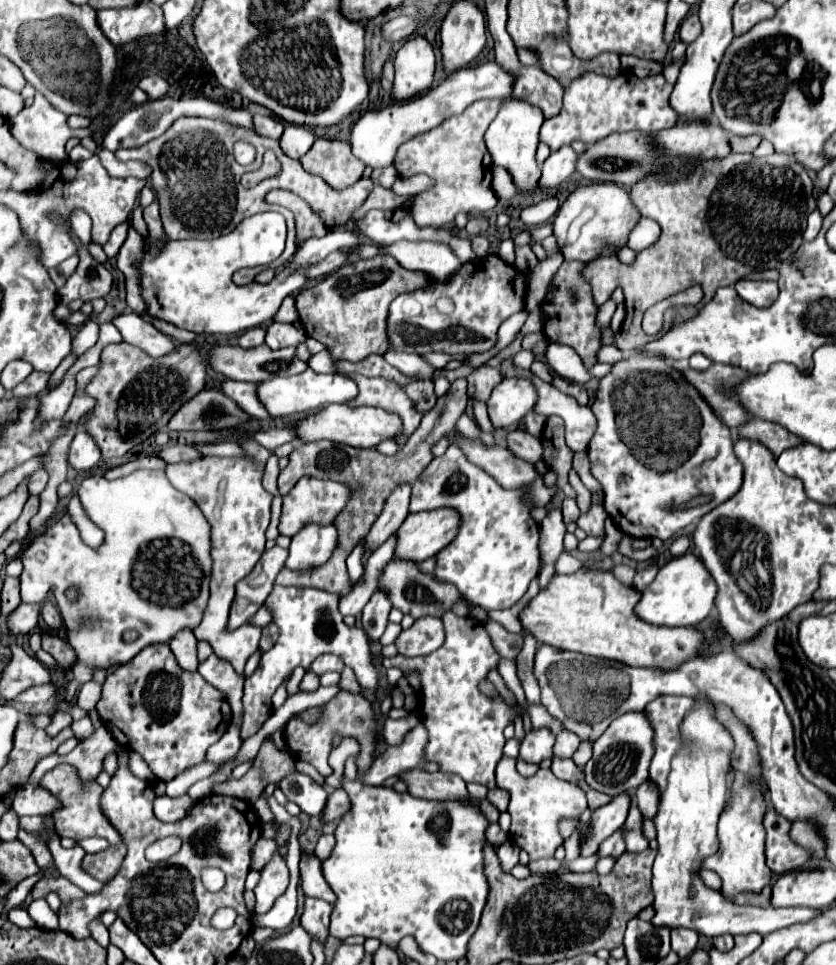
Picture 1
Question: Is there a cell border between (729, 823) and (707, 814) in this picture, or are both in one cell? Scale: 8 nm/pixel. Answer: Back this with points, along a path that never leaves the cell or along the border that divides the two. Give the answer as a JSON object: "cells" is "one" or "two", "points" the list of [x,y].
{"cells":"two","points":[[702,867],[703,860],[707,859],[710,855],[716,854],[719,845],[717,840],[717,824],[726,804],[730,773]]}

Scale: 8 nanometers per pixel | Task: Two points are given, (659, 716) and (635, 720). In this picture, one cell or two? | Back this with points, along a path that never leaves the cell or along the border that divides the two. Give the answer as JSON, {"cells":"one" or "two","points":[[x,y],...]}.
{"cells":"two","points":[[645,710],[645,714],[647,714],[649,722],[652,724],[653,730],[655,731],[655,755],[653,756],[651,762],[649,778]]}

